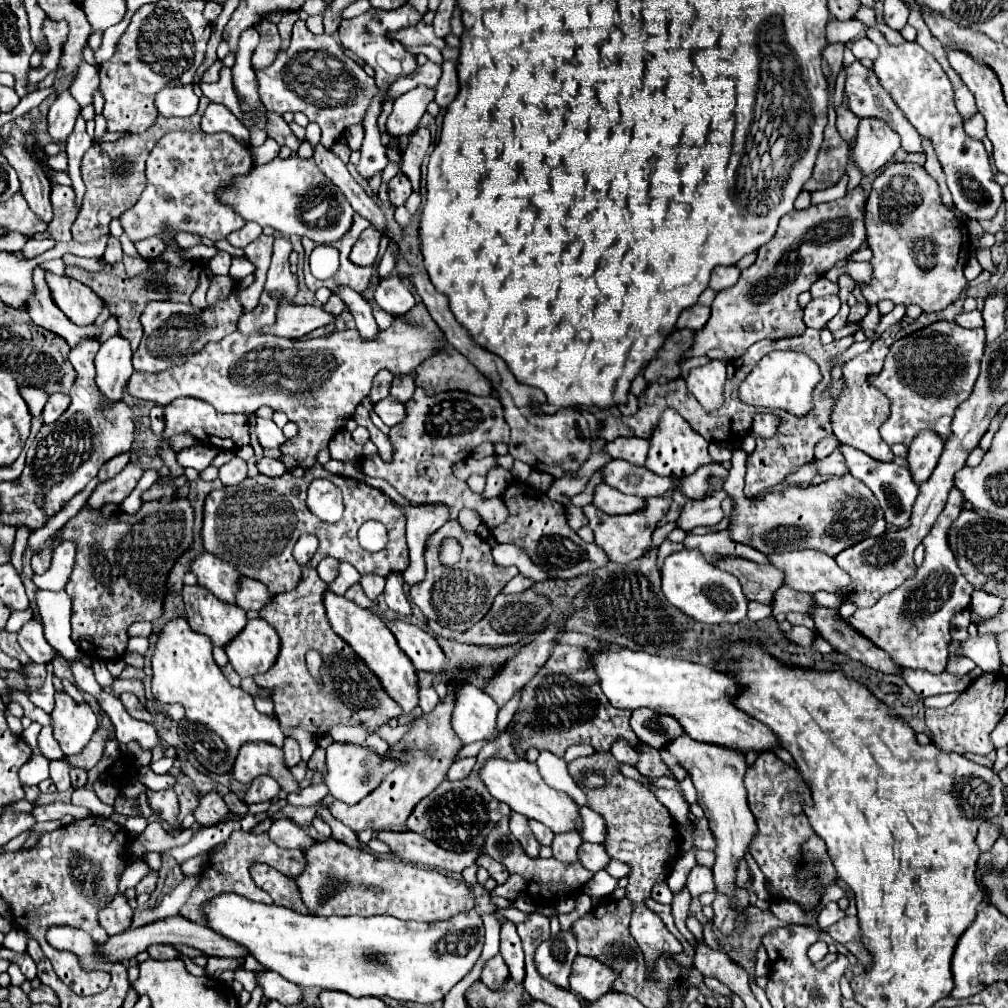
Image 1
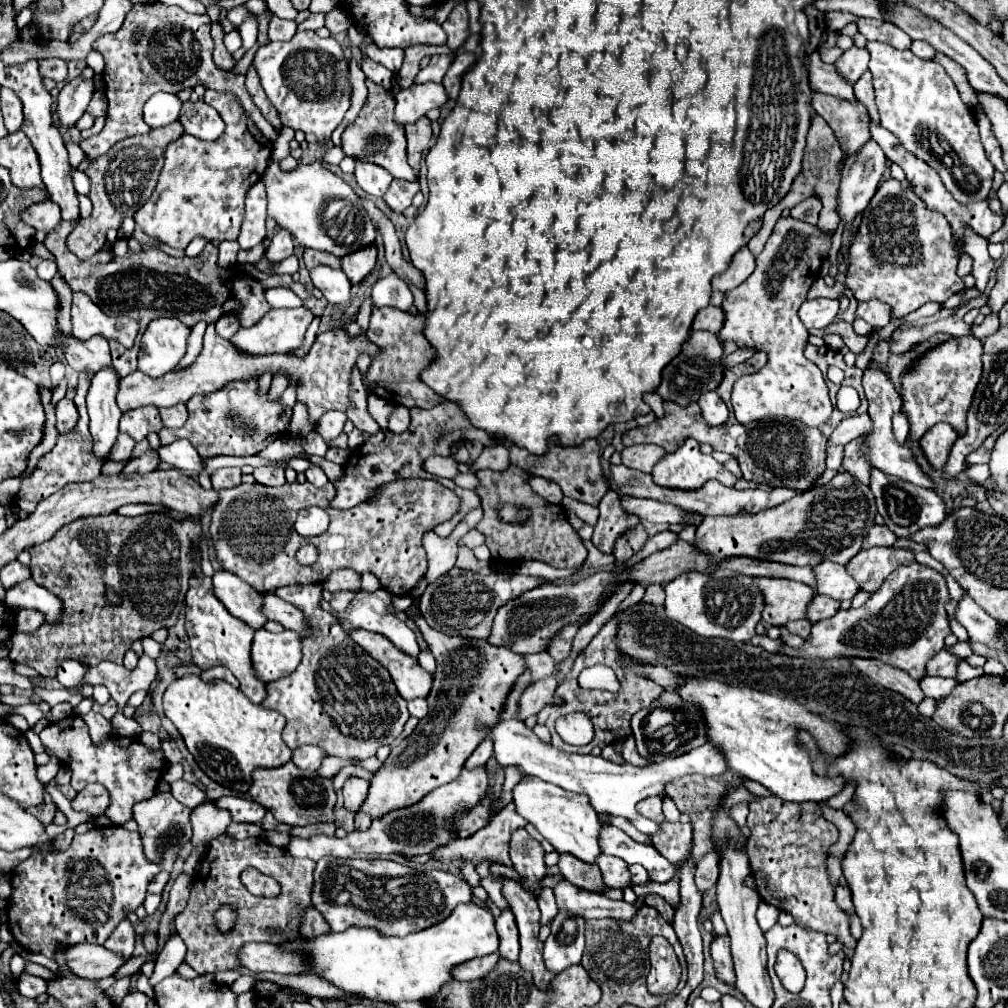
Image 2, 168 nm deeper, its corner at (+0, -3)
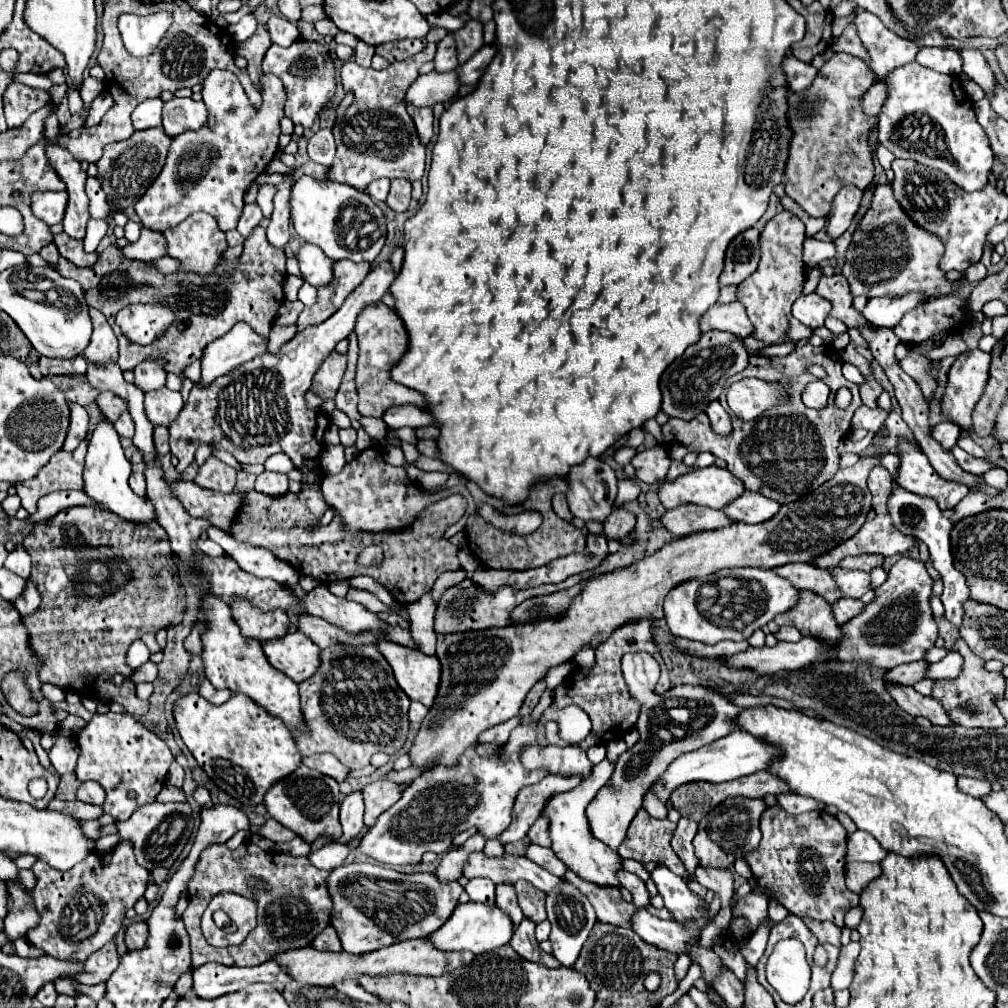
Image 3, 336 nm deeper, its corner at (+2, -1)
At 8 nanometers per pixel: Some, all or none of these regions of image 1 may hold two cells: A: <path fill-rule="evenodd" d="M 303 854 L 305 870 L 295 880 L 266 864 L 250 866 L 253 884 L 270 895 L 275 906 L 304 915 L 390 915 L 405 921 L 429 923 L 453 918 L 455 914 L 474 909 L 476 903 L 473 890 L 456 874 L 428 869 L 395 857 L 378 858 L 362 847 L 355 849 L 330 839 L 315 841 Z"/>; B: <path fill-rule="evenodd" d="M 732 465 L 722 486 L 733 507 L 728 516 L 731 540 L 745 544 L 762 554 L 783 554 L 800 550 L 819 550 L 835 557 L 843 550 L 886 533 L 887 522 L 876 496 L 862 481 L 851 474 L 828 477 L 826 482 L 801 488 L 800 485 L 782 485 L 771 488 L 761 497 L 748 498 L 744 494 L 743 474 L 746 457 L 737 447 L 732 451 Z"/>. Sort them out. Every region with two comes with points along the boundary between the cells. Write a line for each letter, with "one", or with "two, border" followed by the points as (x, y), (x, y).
A: two, border (295, 880), (301, 899), (310, 912)
B: one

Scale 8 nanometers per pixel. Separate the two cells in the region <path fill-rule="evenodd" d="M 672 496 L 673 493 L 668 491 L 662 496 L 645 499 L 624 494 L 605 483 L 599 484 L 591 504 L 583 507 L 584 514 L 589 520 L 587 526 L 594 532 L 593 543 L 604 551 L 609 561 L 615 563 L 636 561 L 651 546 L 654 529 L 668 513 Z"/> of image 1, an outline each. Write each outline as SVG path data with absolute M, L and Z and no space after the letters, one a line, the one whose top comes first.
M605 483L599 484L594 492L594 498L591 502L605 514L633 514L636 511L642 511L647 506L647 499L624 494L612 486Z
M668 493L655 498L647 499L647 506L642 511L633 514L611 515L597 509L592 503L583 507L585 516L588 518L588 527L594 532L593 543L604 551L609 561L615 563L628 563L642 557L643 553L651 546L651 538L659 521L664 519L670 509L673 493Z

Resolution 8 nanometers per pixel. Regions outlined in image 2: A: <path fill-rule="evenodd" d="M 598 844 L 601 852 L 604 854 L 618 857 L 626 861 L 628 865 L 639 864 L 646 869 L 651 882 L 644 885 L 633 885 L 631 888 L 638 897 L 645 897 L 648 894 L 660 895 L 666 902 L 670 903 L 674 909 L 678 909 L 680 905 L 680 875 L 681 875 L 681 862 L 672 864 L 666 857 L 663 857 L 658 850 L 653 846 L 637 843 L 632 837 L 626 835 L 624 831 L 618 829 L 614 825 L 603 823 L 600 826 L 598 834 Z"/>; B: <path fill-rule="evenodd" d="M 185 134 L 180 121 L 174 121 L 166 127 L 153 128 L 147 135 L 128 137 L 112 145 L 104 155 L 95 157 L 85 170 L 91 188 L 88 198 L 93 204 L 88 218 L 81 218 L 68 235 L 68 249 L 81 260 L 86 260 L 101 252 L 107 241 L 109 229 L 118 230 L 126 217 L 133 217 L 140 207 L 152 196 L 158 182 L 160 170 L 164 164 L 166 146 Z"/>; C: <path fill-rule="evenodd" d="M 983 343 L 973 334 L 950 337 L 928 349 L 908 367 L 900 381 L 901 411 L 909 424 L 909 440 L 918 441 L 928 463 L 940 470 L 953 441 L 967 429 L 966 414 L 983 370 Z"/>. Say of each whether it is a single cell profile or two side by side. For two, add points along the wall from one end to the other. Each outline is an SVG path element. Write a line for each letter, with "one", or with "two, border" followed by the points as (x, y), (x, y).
A: two, border (675, 864), (674, 873), (670, 880), (651, 882)
B: one
C: two, border (959, 433), (949, 424), (937, 422), (918, 439)

